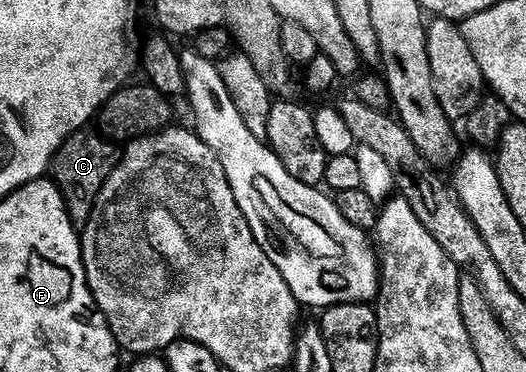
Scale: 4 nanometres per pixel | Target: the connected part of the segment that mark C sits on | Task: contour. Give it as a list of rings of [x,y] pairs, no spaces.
[[[78,133],[70,135],[68,141],[55,153],[53,162],[51,164],[51,178],[56,183],[57,188],[61,190],[61,196],[65,202],[65,208],[69,214],[69,220],[73,222],[74,227],[84,229],[87,221],[93,212],[93,206],[97,200],[97,195],[103,189],[103,185],[107,181],[107,177],[111,177],[113,168],[117,165],[119,158],[119,151],[114,144],[110,143],[108,139],[100,137],[98,134],[85,135],[89,133]]]

